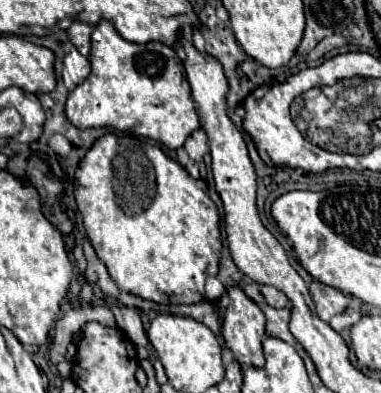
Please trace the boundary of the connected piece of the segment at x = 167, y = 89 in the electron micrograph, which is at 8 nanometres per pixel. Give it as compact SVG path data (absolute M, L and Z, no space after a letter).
M103 19L93 27L91 35L91 75L79 83L67 97L65 113L75 127L113 127L119 131L127 131L133 135L149 137L155 141L161 141L169 149L179 149L185 139L201 127L199 115L195 111L195 103L191 99L191 87L187 83L187 75L183 75L183 65L177 53L163 45L163 43L129 43L125 41L113 27L111 21Z

